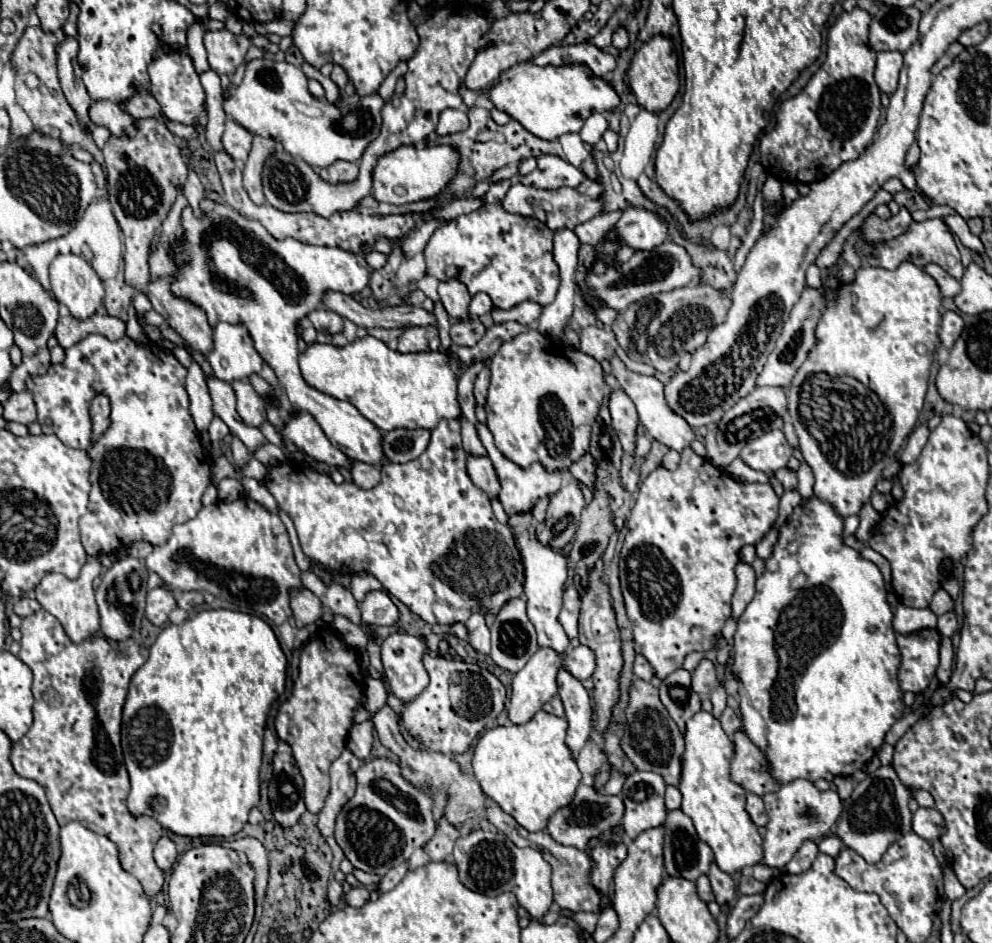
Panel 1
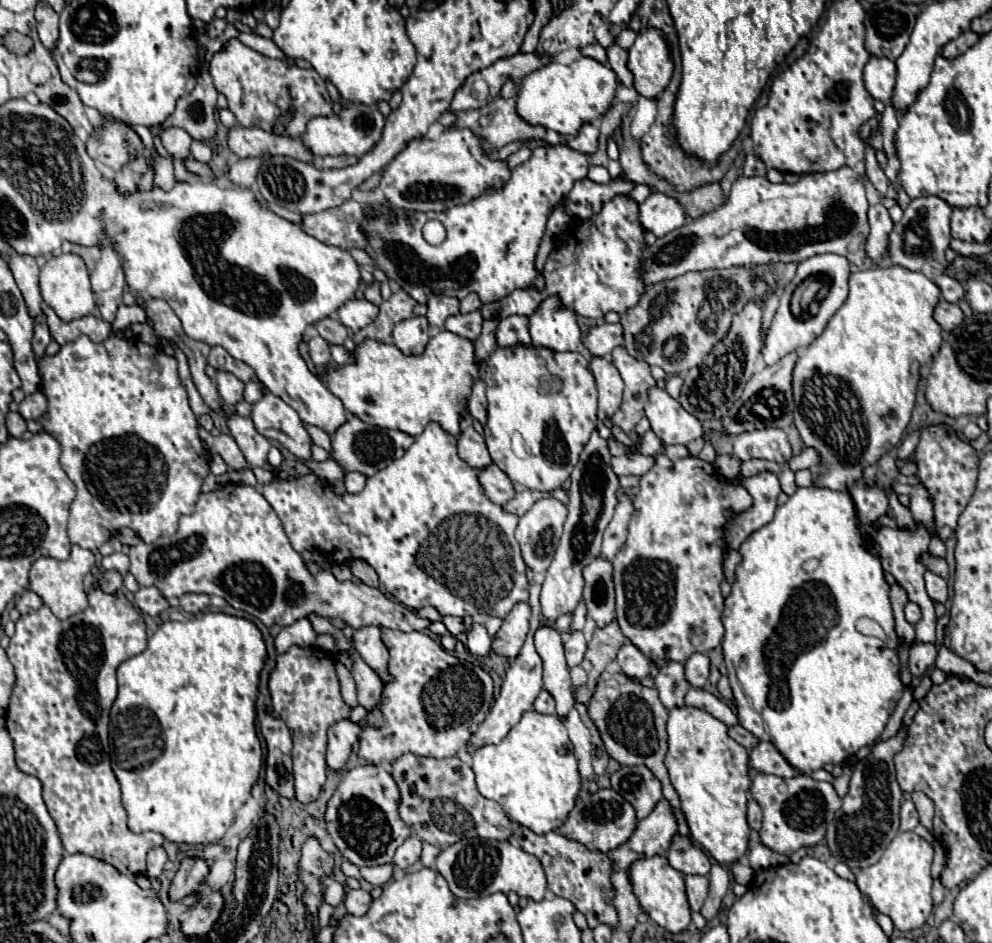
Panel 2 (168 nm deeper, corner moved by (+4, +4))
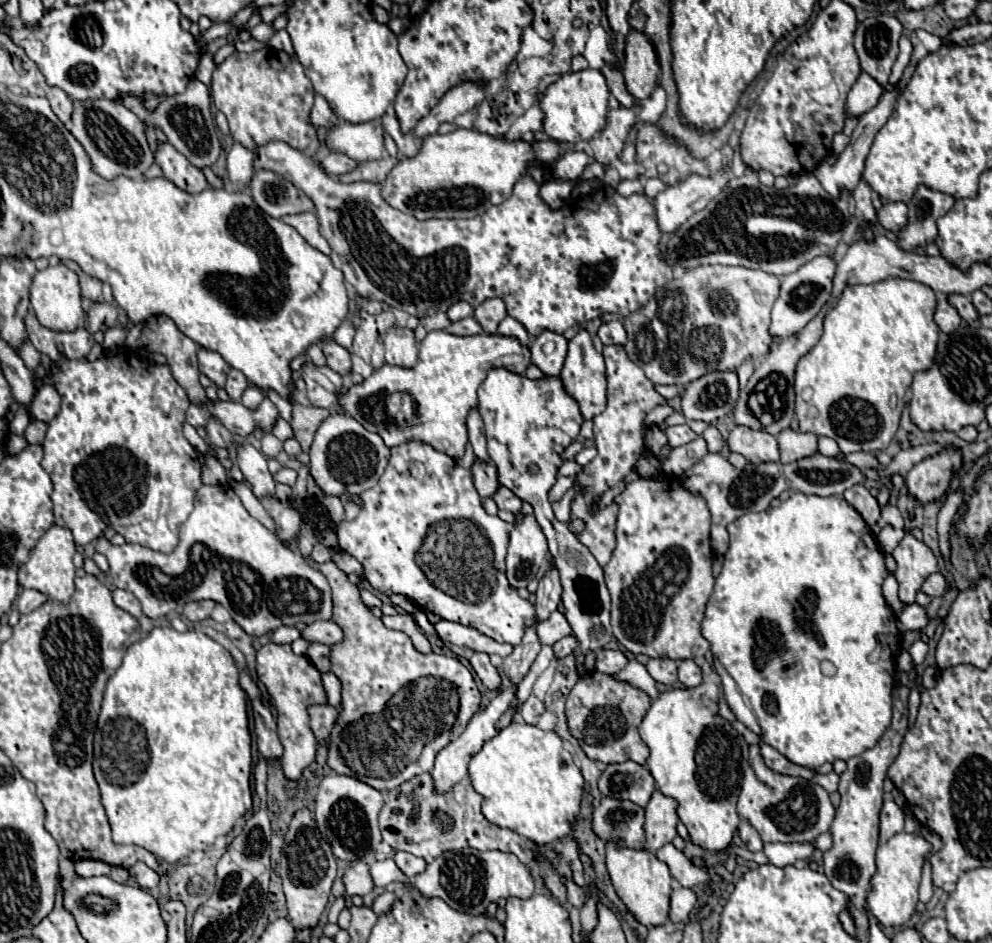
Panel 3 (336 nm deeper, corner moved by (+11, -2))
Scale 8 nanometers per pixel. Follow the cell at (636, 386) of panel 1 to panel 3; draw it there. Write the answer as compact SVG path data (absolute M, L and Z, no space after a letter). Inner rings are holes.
M684 423L684 425L672 425L672 427L666 427L664 429L664 435L668 437L668 445L670 447L680 447L680 445L686 445L690 441L694 441L698 435Z

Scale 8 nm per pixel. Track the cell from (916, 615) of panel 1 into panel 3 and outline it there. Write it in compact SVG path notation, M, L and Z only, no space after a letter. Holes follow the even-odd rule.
M916 603L904 605L904 609L896 615L896 627L900 633L904 633L908 629L924 629L926 625L928 625L926 609Z

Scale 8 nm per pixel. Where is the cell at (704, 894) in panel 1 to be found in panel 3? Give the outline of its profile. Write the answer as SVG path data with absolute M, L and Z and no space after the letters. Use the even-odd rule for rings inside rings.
M674 881L672 885L672 897L670 897L670 921L682 923L688 919L688 915L694 911L698 903L698 895L694 889L686 889Z

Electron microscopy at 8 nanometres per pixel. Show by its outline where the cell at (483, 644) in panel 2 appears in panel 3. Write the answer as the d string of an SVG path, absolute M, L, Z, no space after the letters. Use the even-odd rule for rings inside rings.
M474 653L470 657L470 665L474 667L476 675L482 679L482 683L488 689L498 689L500 687L500 675L498 675L496 667L490 663L488 653Z

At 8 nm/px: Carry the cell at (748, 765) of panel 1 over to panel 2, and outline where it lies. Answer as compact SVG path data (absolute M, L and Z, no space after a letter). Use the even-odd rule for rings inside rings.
M761 741L755 749L751 749L749 765L755 771L771 773L771 775L777 775L777 777L797 777L797 775L801 775L793 765L787 763L787 759L769 741Z

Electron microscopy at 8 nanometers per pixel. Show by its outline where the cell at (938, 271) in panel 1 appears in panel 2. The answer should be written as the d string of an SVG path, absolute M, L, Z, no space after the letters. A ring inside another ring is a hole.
M939 273L937 279L935 279L935 283L939 285L945 301L949 301L949 303L959 303L965 297L965 287L957 279L953 279L949 275Z

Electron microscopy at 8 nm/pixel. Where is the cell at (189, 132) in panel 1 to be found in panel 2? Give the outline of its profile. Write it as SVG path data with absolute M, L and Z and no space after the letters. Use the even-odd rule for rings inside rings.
M195 141L195 143L193 143L193 149L197 149L197 151L191 151L191 155L193 155L197 161L203 161L203 163L209 163L209 161L211 161L211 155L213 155L213 153L211 153L209 145Z

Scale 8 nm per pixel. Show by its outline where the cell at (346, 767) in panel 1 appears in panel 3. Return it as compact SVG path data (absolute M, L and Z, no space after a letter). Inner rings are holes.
M330 705L310 707L310 727L318 741L328 741L336 719L338 719L338 711Z

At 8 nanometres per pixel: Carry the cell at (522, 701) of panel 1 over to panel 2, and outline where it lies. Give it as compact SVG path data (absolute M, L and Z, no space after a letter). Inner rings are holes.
M532 586L530 588L529 606L531 607L530 618L530 630L529 637L521 649L521 653L517 655L517 659L513 659L505 679L503 679L503 685L501 685L501 691L499 691L499 697L495 699L493 707L489 709L485 721L479 725L479 729L469 737L469 743L467 743L467 753L473 753L477 751L477 747L483 747L483 745L489 745L489 743L499 743L513 725L519 723L521 715L525 711L531 711L533 709L533 701L537 699L539 691L543 689L543 679L541 679L541 673L543 673L543 663L541 663L541 657L537 655L535 651L533 636L541 623L541 606L540 606L540 592L541 586Z

